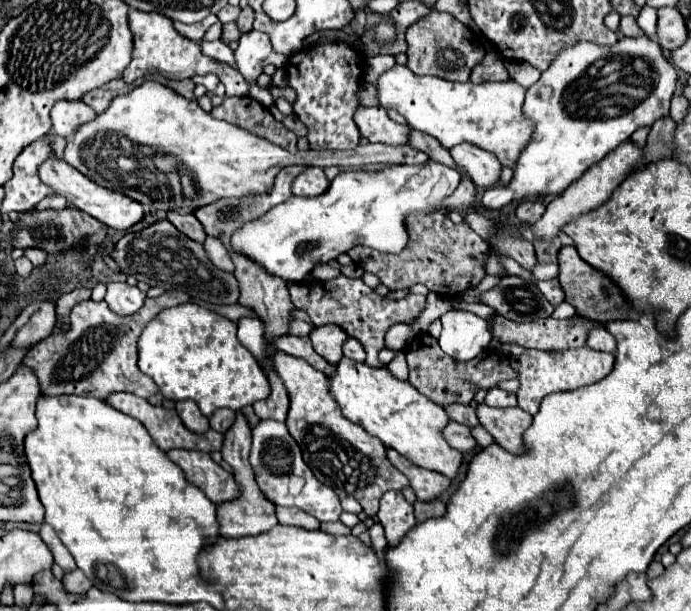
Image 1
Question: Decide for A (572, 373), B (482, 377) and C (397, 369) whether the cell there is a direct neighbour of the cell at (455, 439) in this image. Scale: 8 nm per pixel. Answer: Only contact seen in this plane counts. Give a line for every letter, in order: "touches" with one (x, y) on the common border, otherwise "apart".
A: apart
B: apart
C: apart

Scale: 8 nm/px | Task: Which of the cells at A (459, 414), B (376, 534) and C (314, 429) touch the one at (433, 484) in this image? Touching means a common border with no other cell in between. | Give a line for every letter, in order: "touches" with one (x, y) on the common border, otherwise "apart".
A: apart
B: apart
C: touches (397, 468)

